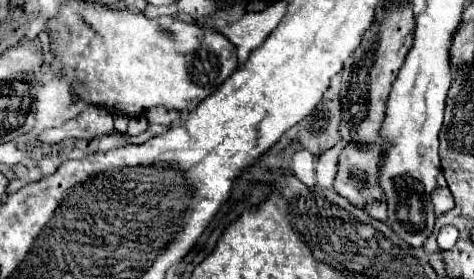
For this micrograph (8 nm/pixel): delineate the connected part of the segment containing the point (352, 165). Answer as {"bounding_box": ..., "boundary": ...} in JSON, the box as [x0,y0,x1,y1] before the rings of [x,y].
{"bounding_box":[335,142,383,208],"boundary":[[[353,142],[345,146],[339,156],[335,190],[359,208],[363,208],[373,198],[383,200],[377,186],[377,164],[383,148],[383,142],[373,146],[357,146]]]}

